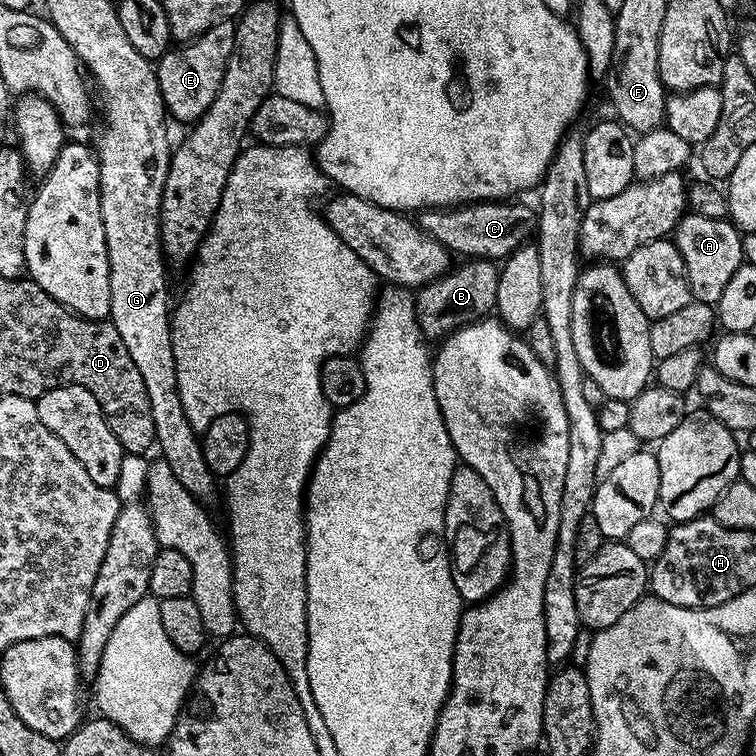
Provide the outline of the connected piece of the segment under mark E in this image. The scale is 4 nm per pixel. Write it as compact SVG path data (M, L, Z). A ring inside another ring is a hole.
M231 19L224 20L208 32L180 46L177 52L167 51L158 60L156 77L160 80L164 107L173 117L176 115L180 120L195 122L212 105L236 51L236 30L237 25Z

